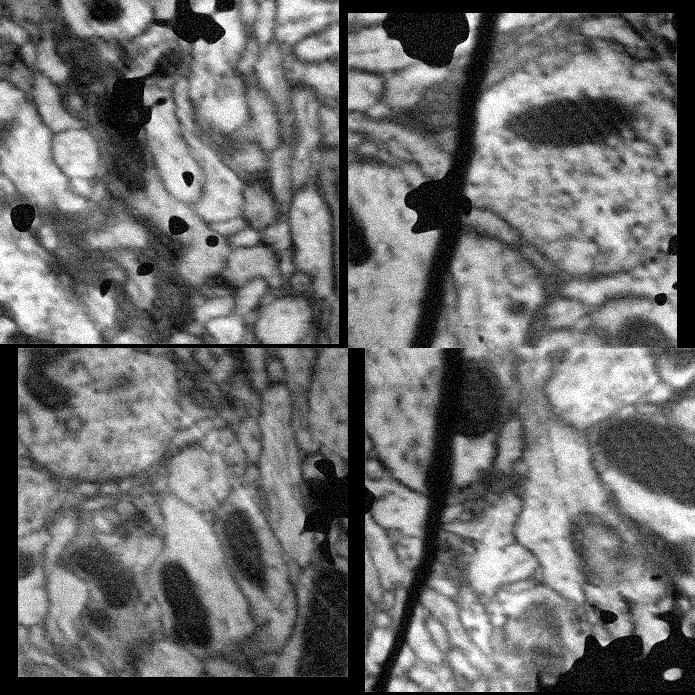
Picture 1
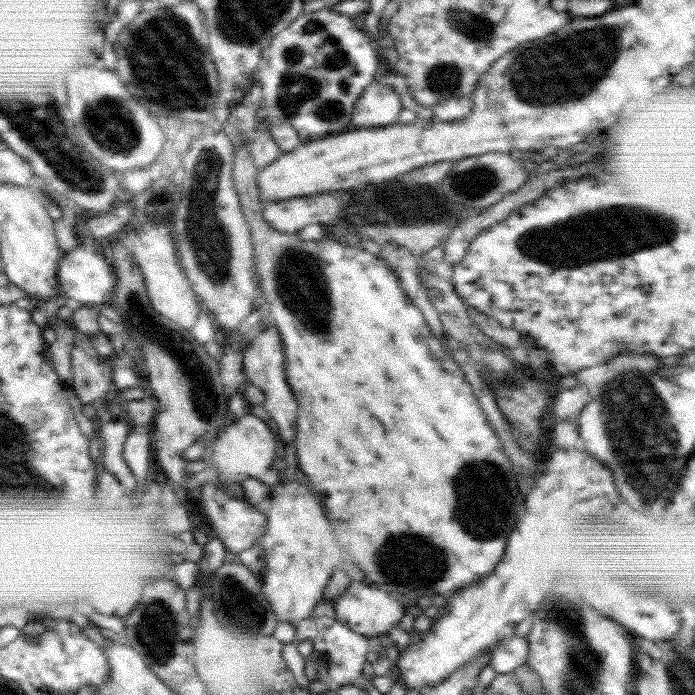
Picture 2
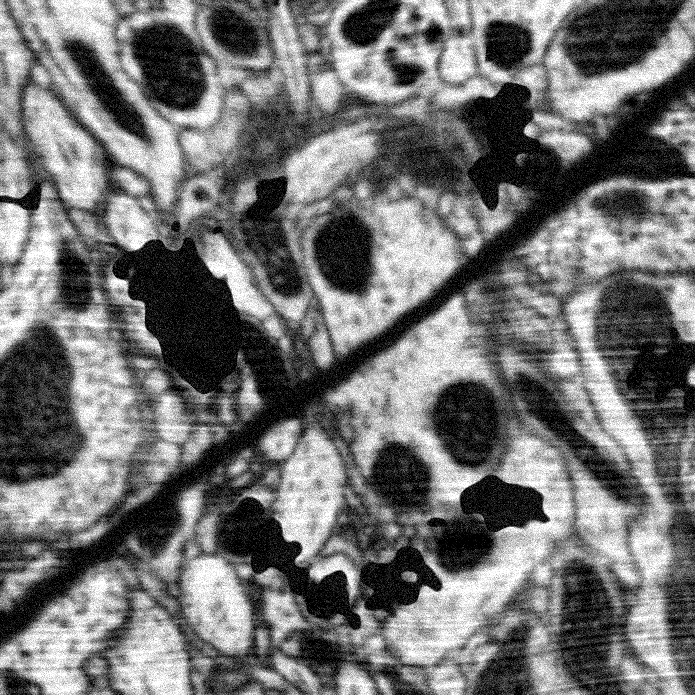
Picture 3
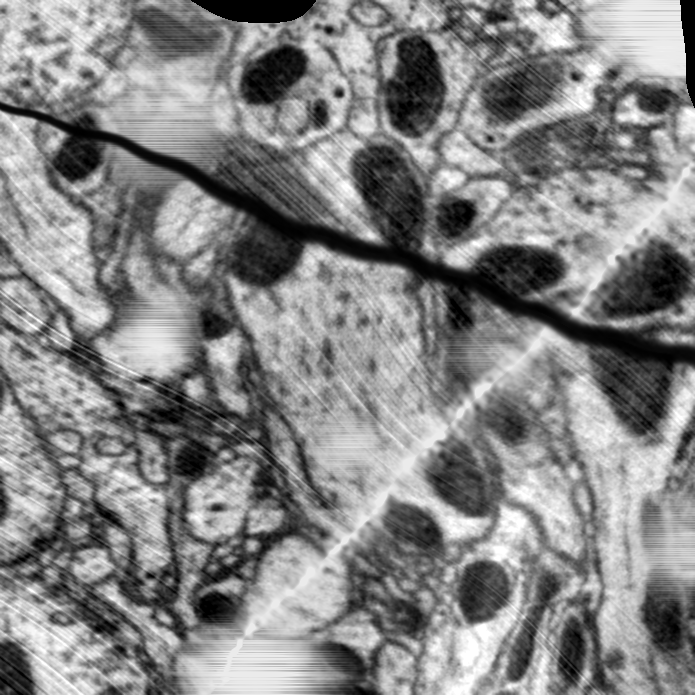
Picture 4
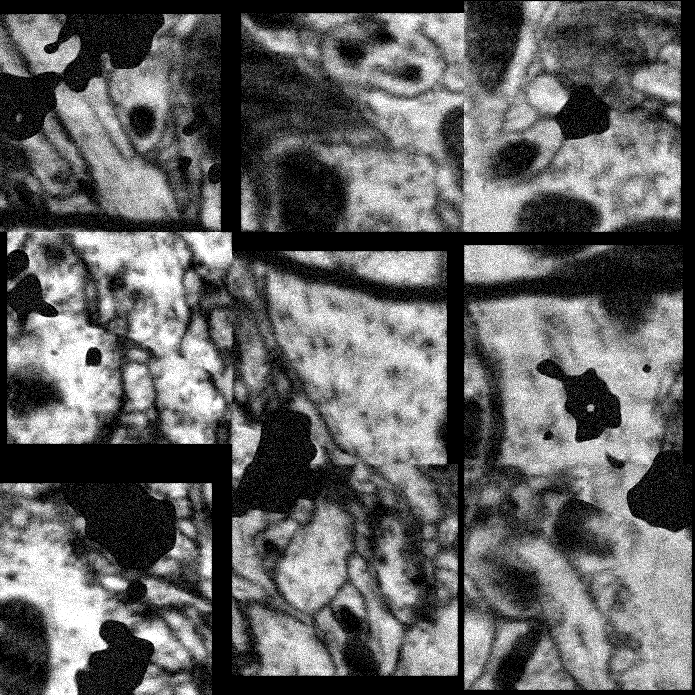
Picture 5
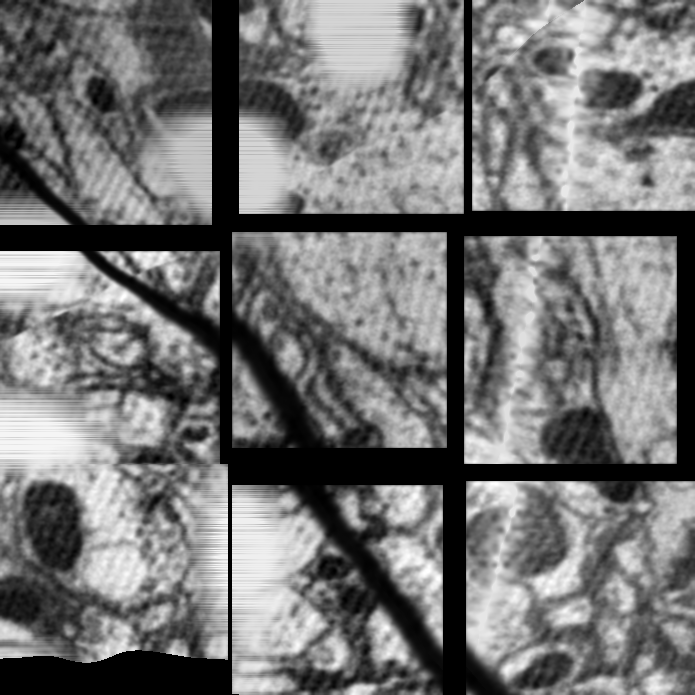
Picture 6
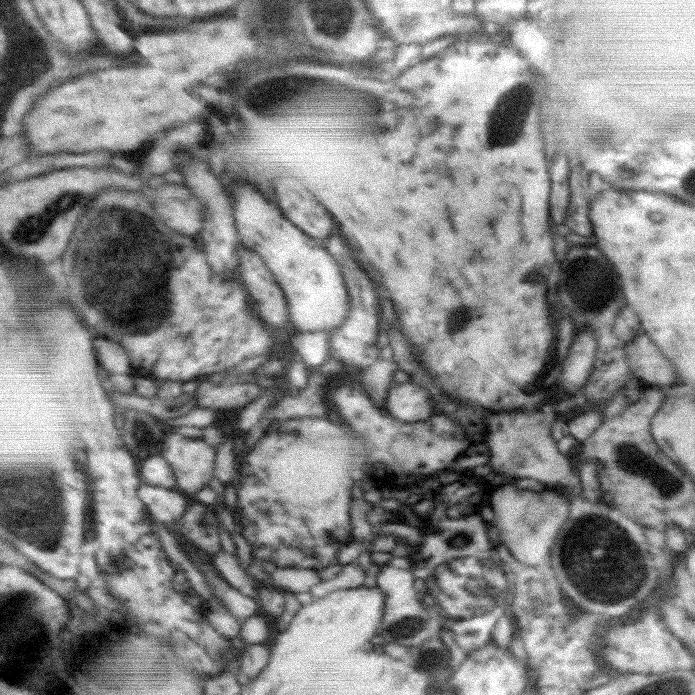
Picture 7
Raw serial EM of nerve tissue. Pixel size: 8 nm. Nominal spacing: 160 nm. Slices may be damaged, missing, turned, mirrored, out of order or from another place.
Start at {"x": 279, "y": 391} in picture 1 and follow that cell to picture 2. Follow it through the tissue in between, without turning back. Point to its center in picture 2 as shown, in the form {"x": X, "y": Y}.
{"x": 239, "y": 525}

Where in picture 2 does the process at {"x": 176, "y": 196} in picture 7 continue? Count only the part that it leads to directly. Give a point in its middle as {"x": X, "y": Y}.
{"x": 85, "y": 277}

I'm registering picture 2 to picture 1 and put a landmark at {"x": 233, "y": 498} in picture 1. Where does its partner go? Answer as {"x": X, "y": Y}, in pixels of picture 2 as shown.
{"x": 153, "y": 612}

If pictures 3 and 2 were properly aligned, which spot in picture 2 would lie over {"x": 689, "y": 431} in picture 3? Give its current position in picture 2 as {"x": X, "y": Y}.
{"x": 671, "y": 477}

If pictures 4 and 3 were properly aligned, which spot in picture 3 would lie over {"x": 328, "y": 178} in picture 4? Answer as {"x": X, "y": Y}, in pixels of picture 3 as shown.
{"x": 428, "y": 117}

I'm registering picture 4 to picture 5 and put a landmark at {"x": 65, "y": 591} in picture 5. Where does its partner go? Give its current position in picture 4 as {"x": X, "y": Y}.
{"x": 46, "y": 620}

